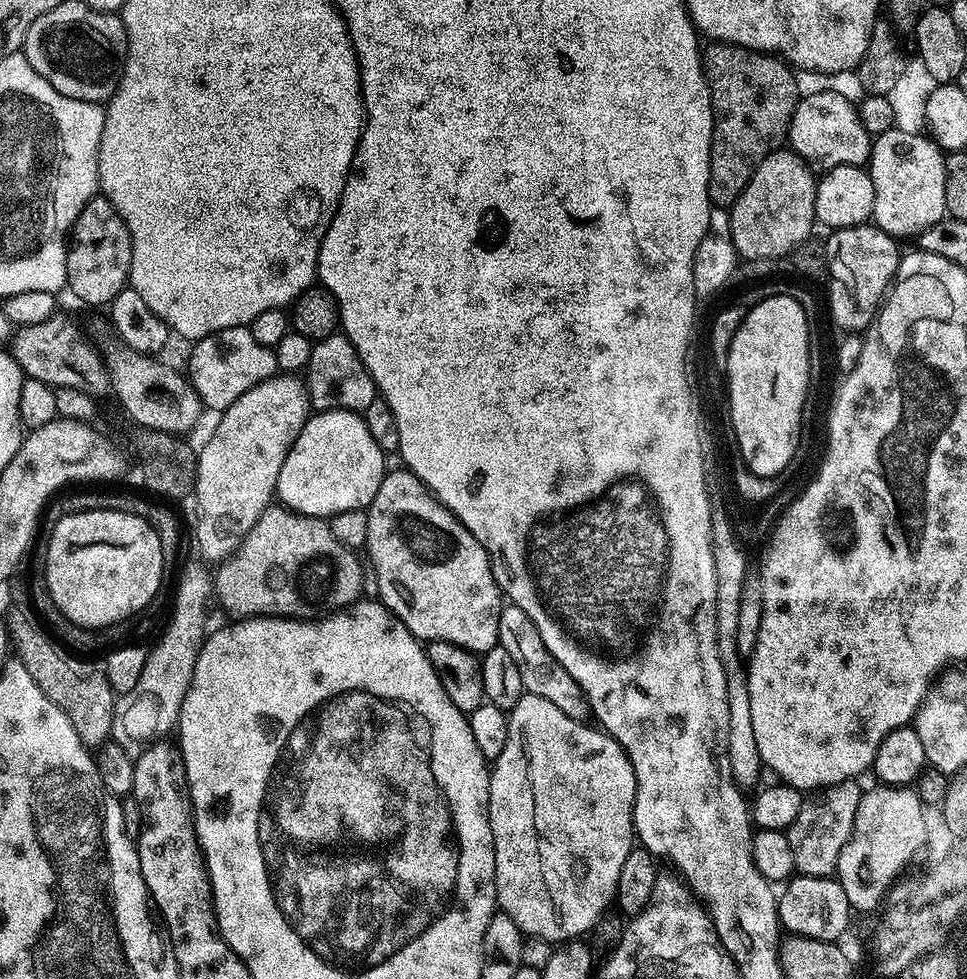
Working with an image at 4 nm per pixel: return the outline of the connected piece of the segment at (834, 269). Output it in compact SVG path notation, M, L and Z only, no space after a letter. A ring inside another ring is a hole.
M871 222L838 228L829 236L832 237L826 240L828 308L832 311L833 322L845 328L845 333L860 334L876 319L888 289L896 280L902 249L893 237Z

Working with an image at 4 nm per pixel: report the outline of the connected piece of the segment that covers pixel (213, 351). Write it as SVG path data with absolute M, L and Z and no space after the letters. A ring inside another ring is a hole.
M248 326L218 330L191 345L186 375L192 382L192 389L200 395L201 405L205 409L213 408L213 413L219 414L225 408L234 406L234 402L238 402L246 390L277 375L275 351L256 340L252 330Z

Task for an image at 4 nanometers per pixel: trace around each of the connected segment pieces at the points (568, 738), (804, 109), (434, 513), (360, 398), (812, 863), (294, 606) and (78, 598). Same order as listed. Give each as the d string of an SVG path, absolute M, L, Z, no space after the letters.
M525 694L510 709L506 746L490 768L488 817L496 859L496 903L528 938L567 942L590 933L607 904L613 903L616 875L634 846L634 766L614 737L588 726L562 714L554 702Z
M812 92L796 101L796 109L788 127L787 143L813 170L827 170L843 164L867 165L872 150L873 137L860 120L857 105L852 105L840 92Z
M385 471L378 494L366 509L366 542L368 560L376 575L376 588L381 604L403 622L421 642L441 640L454 642L477 654L497 647L500 639L500 609L502 593L496 581L491 556L480 545L478 538L462 526L462 522L438 497L433 496L425 484L412 472Z
M343 334L328 336L313 343L306 374L308 398L316 412L346 410L363 414L366 406L378 398L374 378L366 370L358 350L354 350L348 337Z
M850 779L819 789L809 795L798 810L798 818L794 818L786 835L792 851L792 866L799 875L832 876L835 873L838 854L852 833L854 814L860 801L862 788L856 784L859 783L855 779Z
M270 506L258 518L258 522L254 522L252 529L244 535L244 540L238 545L236 551L231 553L231 555L217 567L221 568L214 574L214 596L218 604L220 600L221 606L232 615L229 616L232 618L251 618L254 616L287 616L298 620L319 618L325 614L339 612L347 608L348 605L354 604L357 600L361 599L363 592L360 591L364 588L364 572L360 569L360 560L356 556L359 555L357 555L353 549L343 548L338 542L338 538L334 538L331 523L329 523L327 519L318 516L307 516L301 512L293 512L292 509L283 506Z
M101 506L101 508L92 508L89 512L72 512L69 516L62 517L53 526L52 533L48 536L48 549L44 552L42 579L48 583L50 598L54 598L54 606L58 606L58 610L68 621L72 624L77 624L79 628L107 630L111 624L117 624L123 620L131 620L137 612L142 611L147 604L153 603L157 599L156 591L159 590L160 583L164 580L164 571L166 571L166 565L162 554L162 542L158 538L156 531L142 517L136 516L132 512L121 512L114 508Z

